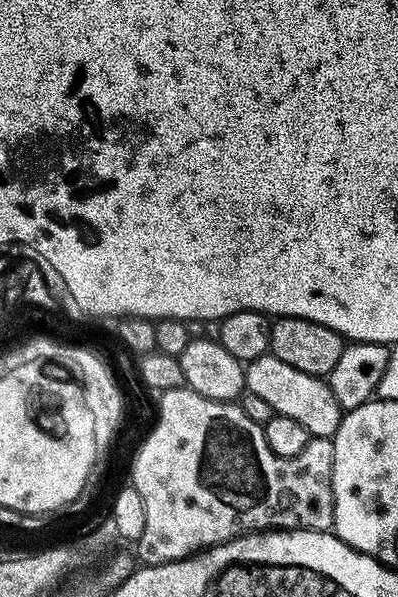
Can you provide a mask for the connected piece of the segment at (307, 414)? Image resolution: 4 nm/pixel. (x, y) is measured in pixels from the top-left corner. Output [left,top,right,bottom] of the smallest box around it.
[245,354,343,437]

